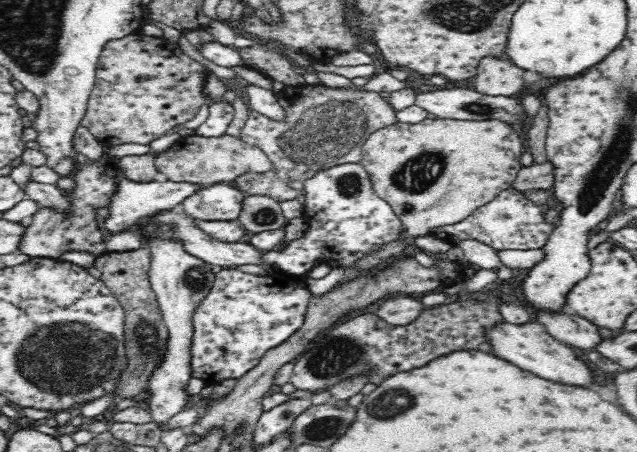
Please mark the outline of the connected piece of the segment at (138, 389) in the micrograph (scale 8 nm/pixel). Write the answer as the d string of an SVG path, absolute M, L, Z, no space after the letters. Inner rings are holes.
M142 247L124 252L105 251L94 261L95 269L101 272L100 279L113 292L125 310L124 332L127 367L123 369L115 391L107 393L120 395L123 399L133 398L148 389L152 371L160 366L168 346L168 327L150 283L149 265L151 265L151 252Z

